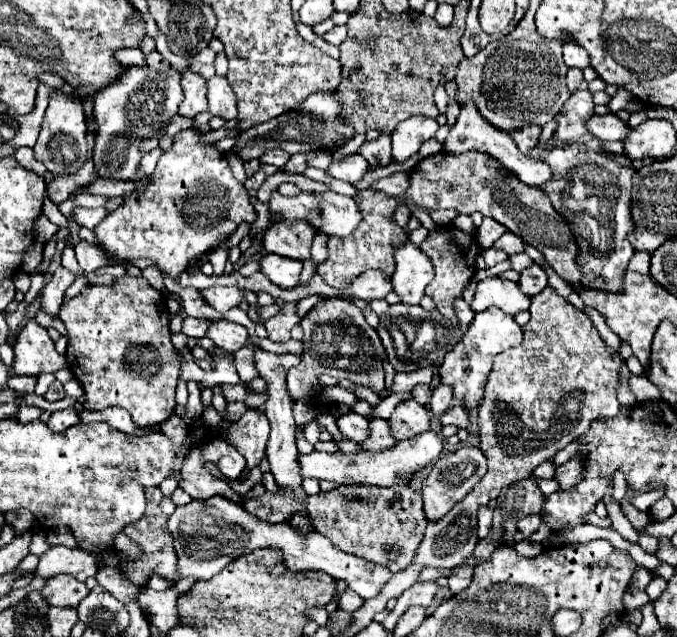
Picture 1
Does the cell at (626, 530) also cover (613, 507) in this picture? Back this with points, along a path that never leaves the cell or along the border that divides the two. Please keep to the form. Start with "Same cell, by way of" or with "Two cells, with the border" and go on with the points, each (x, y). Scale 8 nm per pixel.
Same cell, by way of (618, 519)

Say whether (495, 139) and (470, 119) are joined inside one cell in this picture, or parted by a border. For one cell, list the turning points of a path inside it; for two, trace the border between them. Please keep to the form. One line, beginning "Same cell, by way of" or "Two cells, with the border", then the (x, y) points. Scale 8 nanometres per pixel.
Same cell, by way of (481, 133)

